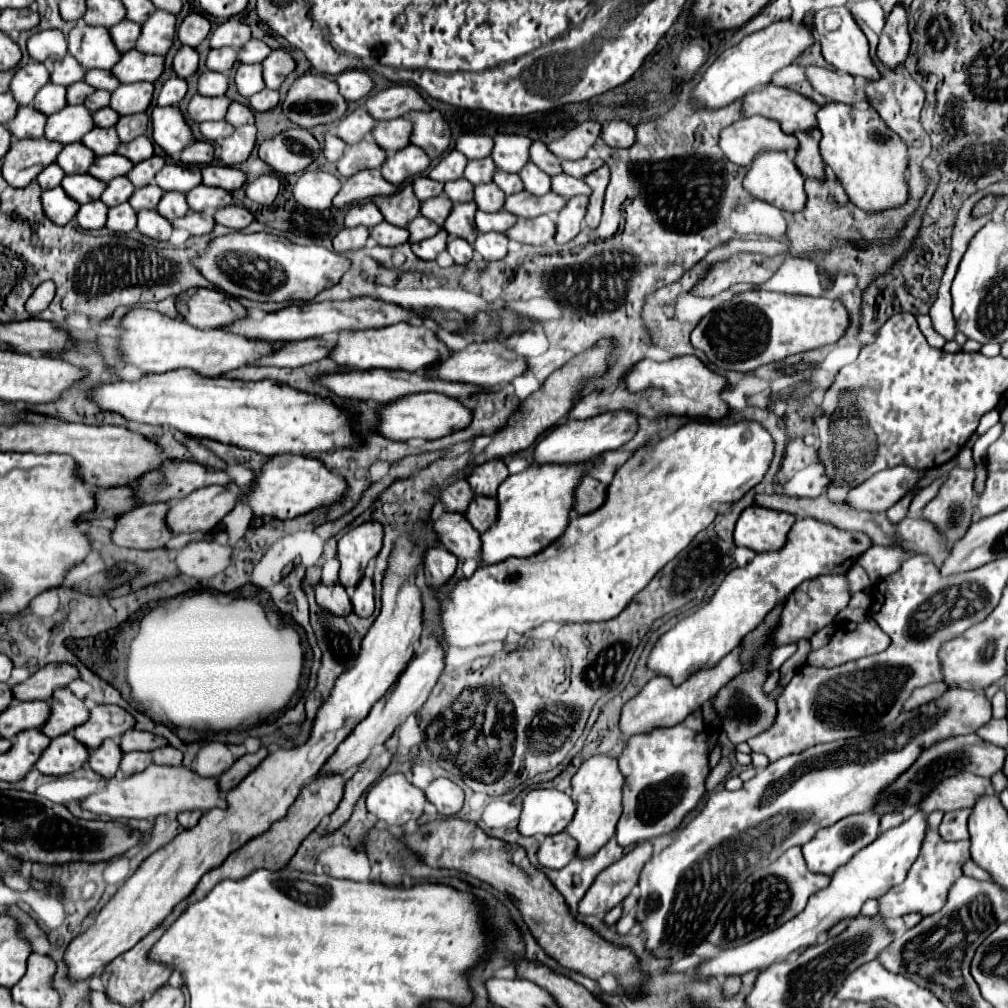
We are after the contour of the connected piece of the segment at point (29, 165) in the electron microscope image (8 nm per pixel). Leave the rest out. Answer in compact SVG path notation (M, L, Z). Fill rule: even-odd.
M12 139L2 165L4 179L12 187L26 187L30 181L36 179L40 169L56 161L60 147L60 143L48 139Z

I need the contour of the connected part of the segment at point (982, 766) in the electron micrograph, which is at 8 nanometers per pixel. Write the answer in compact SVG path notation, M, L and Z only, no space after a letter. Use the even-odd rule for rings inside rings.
M958 735L958 737L948 737L942 739L938 743L934 743L932 747L924 749L920 753L920 757L912 763L910 769L906 769L896 781L892 781L892 785L888 785L876 799L874 809L876 813L884 815L884 813L910 813L918 809L918 805L924 801L924 797L936 787L936 783L960 773L960 771L972 771L976 775L982 777L992 777L998 769L1002 769L1004 765L1004 757L1006 757L1006 749L1000 749L984 739L980 739L978 735Z

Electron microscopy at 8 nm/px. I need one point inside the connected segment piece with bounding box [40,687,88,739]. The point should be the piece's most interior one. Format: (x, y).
(67, 711)

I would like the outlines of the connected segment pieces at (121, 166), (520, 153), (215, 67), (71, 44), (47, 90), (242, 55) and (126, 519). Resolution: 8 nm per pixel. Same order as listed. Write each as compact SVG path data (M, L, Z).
M110 153L110 155L102 155L102 157L96 157L94 163L90 165L88 173L104 183L108 183L110 179L114 177L120 177L120 175L126 175L128 169L132 169L132 161L128 161L126 157L118 155L118 153Z
M496 135L490 157L494 159L498 169L504 169L508 173L518 173L530 159L528 157L530 143L532 141L522 135Z
M232 47L210 49L210 53L208 53L208 57L206 57L206 67L208 67L210 71L228 73L234 63L236 63L236 49L232 49Z
M78 23L68 35L68 53L84 69L112 69L120 59L118 49L112 45L110 33L104 27L88 27Z
M46 83L34 97L32 107L44 115L56 113L66 105L66 89L54 83Z
M252 39L252 41L248 41L248 45L242 45L238 49L238 61L240 63L260 63L262 59L268 57L270 51L272 49L266 43L262 43L258 39Z
M166 503L156 505L138 505L120 517L112 531L112 541L128 549L158 549L164 547L172 533L164 523L168 511Z

